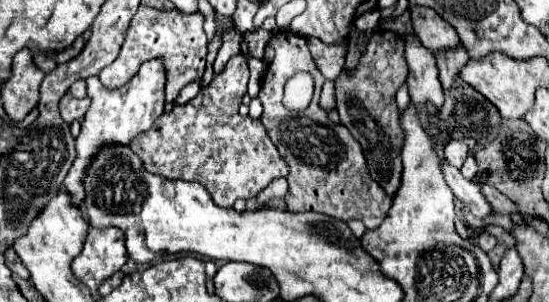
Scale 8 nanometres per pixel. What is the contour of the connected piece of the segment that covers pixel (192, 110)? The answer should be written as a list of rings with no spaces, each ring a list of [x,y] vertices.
[[[244,56],[228,60],[220,74],[214,74],[196,98],[184,106],[174,106],[150,130],[140,132],[130,148],[142,158],[144,168],[164,178],[196,180],[204,184],[212,200],[222,208],[232,208],[238,198],[254,198],[274,178],[286,176],[288,166],[280,158],[260,118],[242,118],[238,106],[248,84],[248,64]]]

